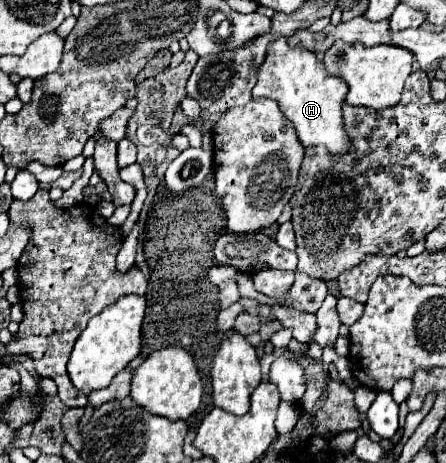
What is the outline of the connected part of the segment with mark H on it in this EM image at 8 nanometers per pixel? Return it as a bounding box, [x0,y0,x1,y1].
[252,38,350,156]

